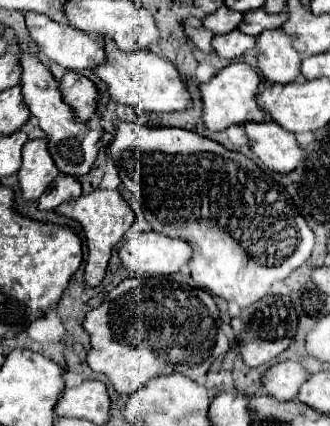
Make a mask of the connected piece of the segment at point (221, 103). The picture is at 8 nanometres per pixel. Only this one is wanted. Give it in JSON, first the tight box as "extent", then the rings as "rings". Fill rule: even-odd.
{"extent":[201,63,271,131],"rings":[[[235,63],[221,69],[209,83],[201,85],[203,97],[203,123],[211,131],[225,131],[231,125],[243,125],[241,121],[269,121],[271,117],[257,105],[257,91],[261,77],[247,63]]]}

